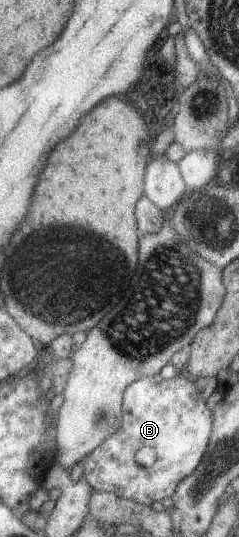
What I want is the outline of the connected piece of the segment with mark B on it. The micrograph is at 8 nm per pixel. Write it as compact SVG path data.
M160 374L151 375L149 377L141 377L140 379L134 380L131 384L127 385L122 396L122 417L121 424L117 429L117 432L108 436L101 444L98 444L89 454L84 456L84 469L82 470L82 476L89 487L93 491L107 491L115 494L122 499L132 500L143 506L150 506L155 500L162 501L165 497L173 495L177 483L184 479L188 474L194 471L197 463L201 460L207 443L212 431L212 414L209 408L207 408L206 400L204 400L197 388L195 387L193 380L186 374L176 374L174 377L164 379Z

